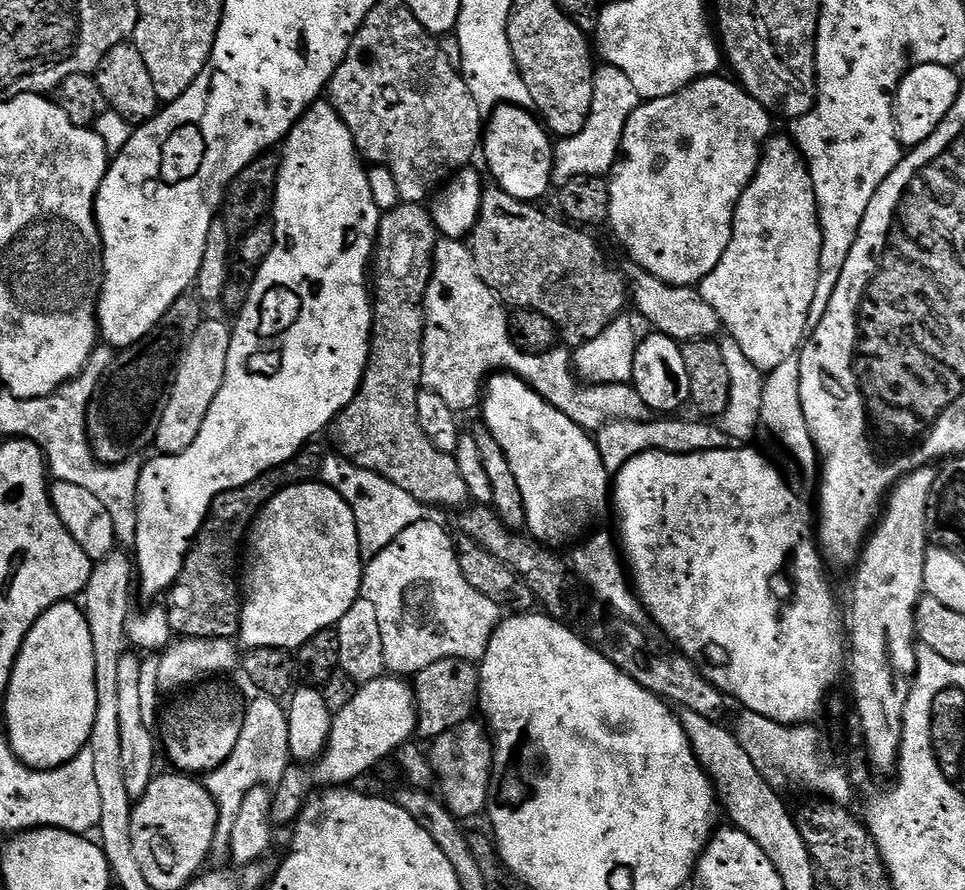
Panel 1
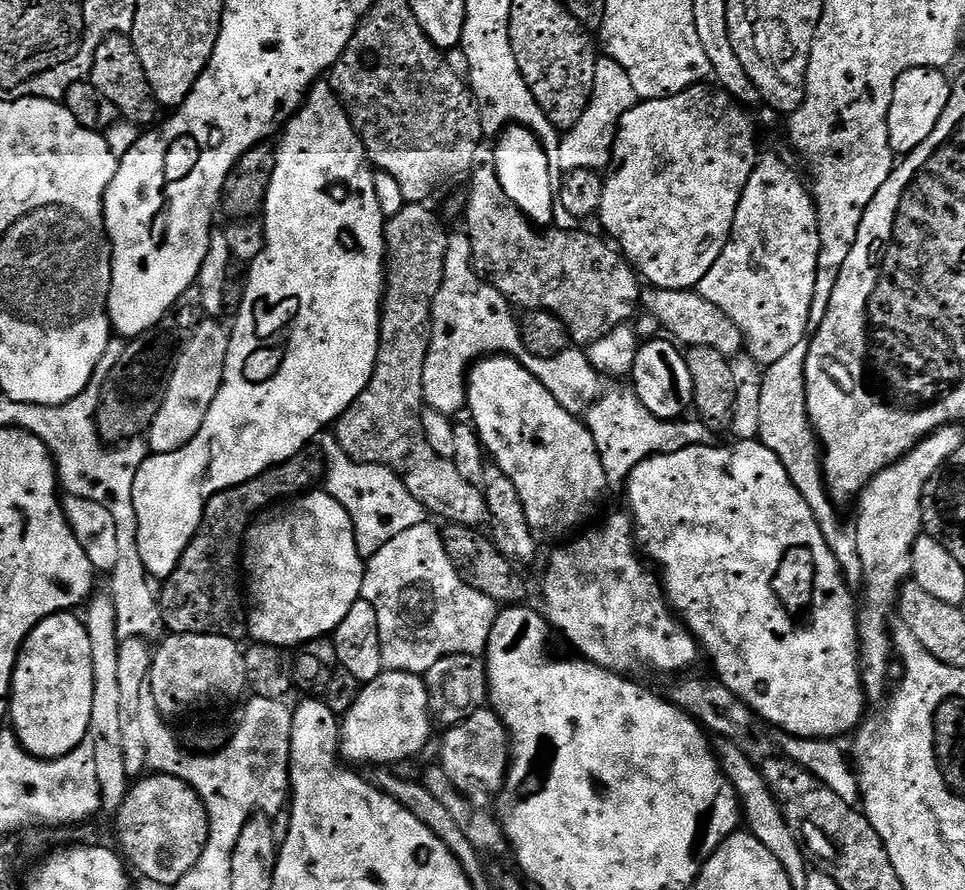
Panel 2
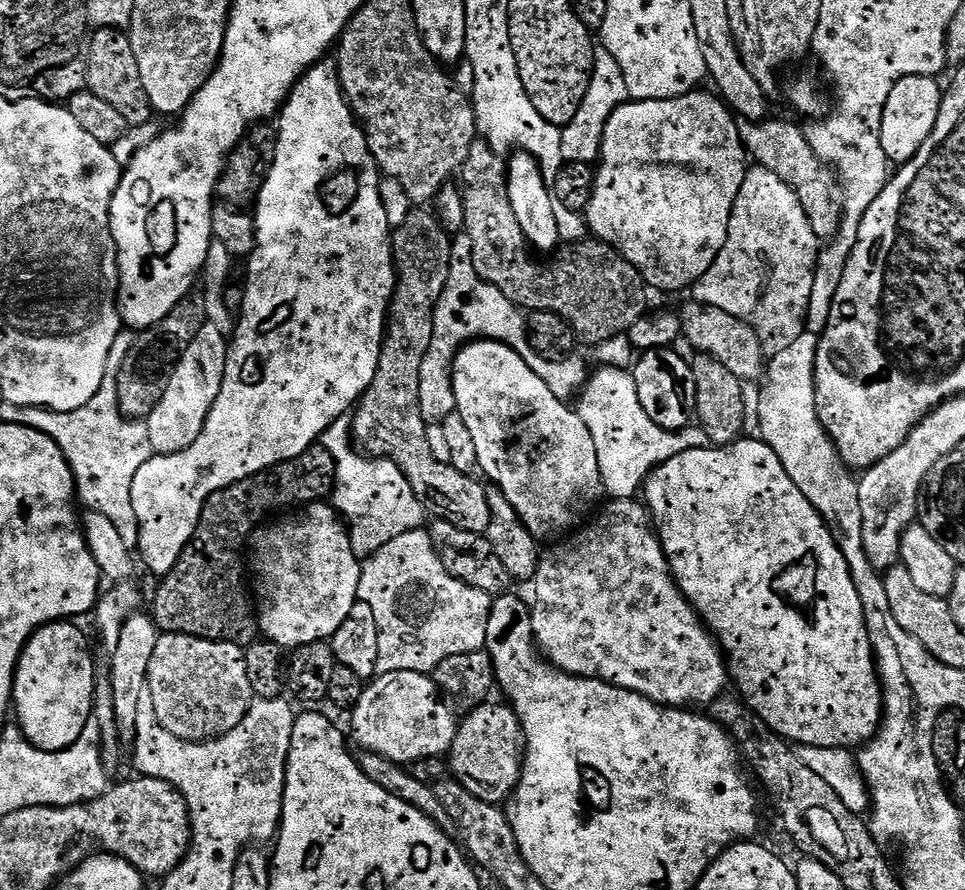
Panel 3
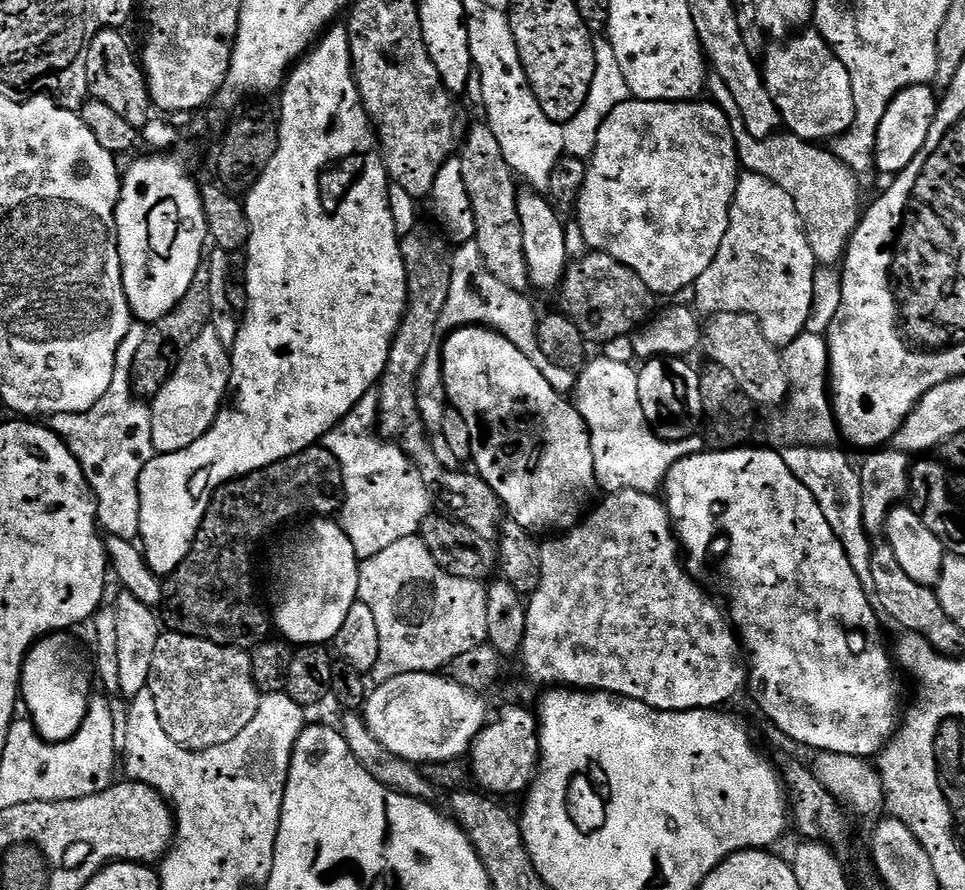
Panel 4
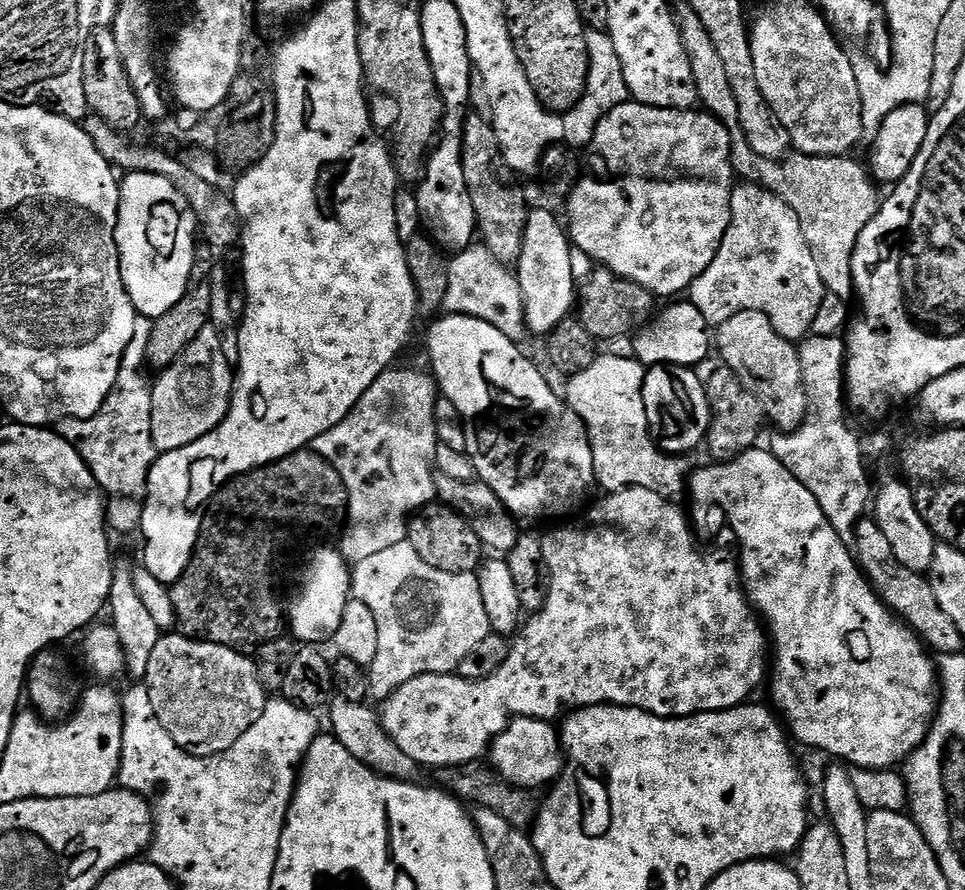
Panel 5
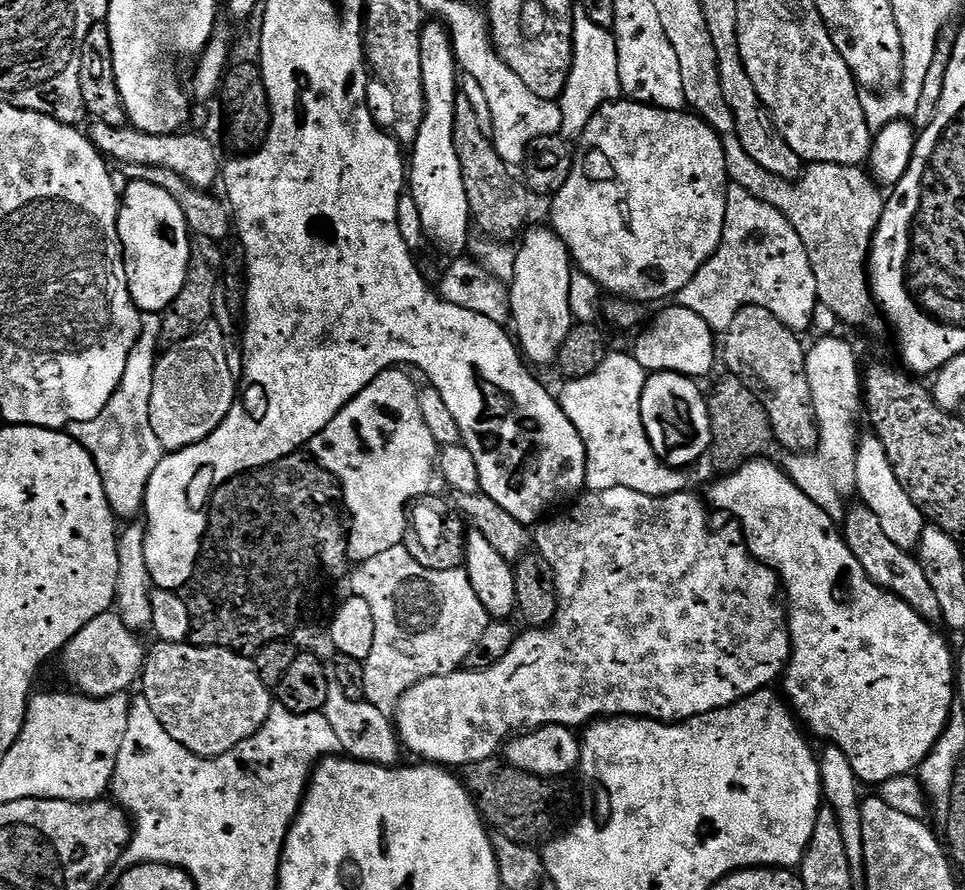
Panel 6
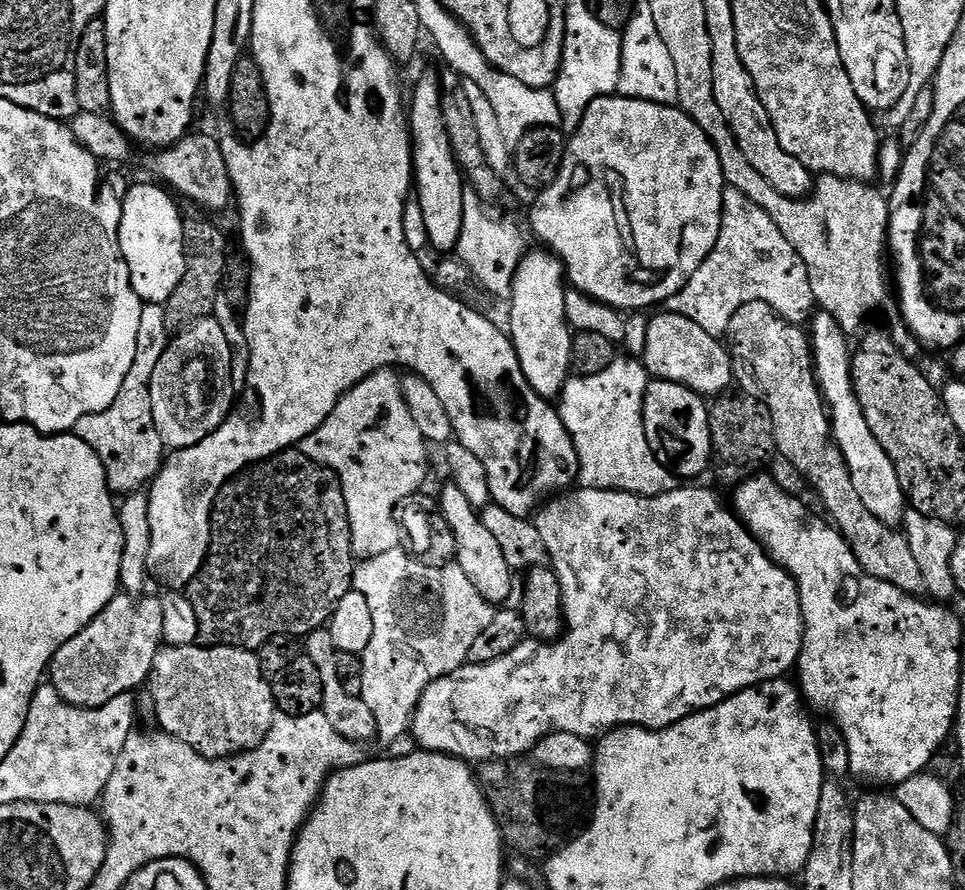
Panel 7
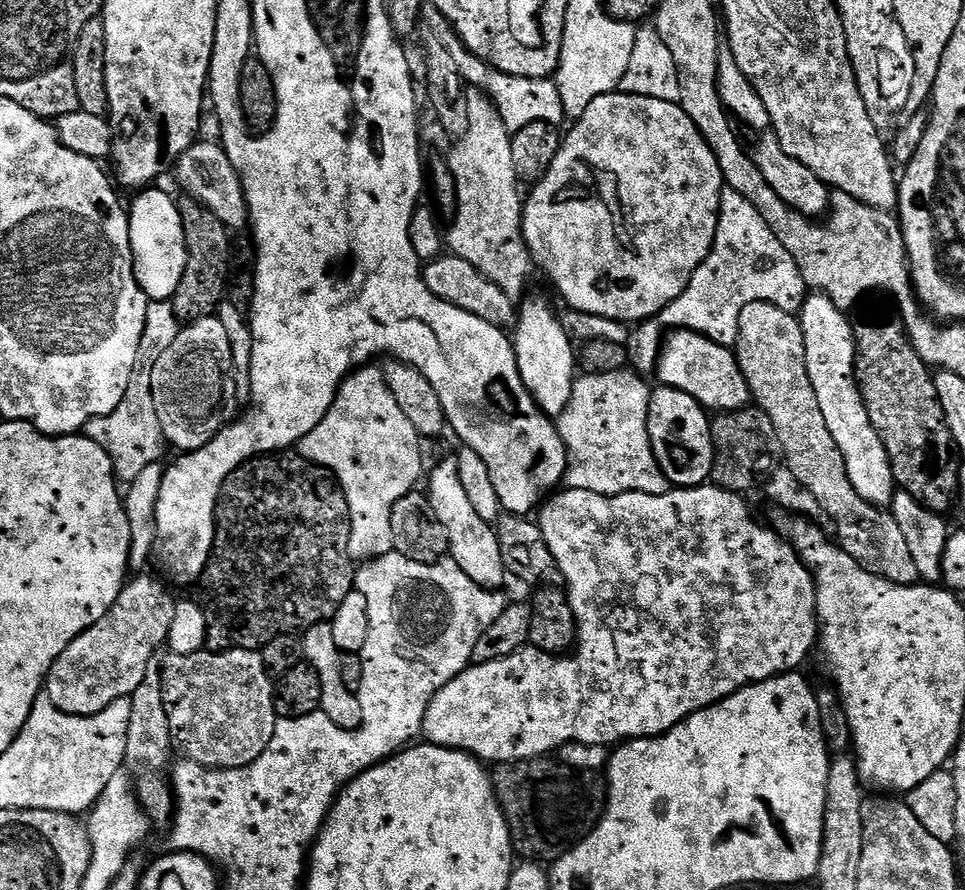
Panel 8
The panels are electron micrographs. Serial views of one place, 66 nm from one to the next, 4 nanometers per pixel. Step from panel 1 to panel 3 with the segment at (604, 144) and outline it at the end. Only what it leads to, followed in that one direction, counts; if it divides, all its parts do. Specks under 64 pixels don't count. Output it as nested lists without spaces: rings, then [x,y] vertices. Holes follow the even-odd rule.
[[[602,46],[597,47],[594,70],[590,78],[590,90],[586,90],[586,98],[582,98],[582,106],[578,106],[578,114],[568,124],[563,125],[562,158],[570,164],[582,162],[592,164],[599,161],[602,134],[606,130],[606,122],[610,122],[610,114],[618,110],[618,106],[629,103],[626,90],[626,78],[622,74],[622,66]]]

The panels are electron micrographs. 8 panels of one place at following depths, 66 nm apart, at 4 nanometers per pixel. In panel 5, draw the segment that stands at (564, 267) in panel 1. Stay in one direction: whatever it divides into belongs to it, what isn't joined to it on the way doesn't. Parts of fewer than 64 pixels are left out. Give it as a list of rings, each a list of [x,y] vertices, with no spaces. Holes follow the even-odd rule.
[[[469,114],[464,118],[464,141],[462,142],[462,174],[466,174],[466,190],[470,194],[470,202],[474,202],[474,214],[479,239],[488,247],[488,252],[494,254],[494,258],[505,266],[515,266],[520,262],[522,250],[522,238],[526,230],[526,218],[530,211],[530,204],[524,201],[524,192],[520,189],[517,173],[506,162],[506,158],[500,149],[500,143],[496,137],[496,131],[492,129],[491,119],[484,114]],[[496,224],[508,224],[508,229],[503,232],[496,228]],[[595,269],[595,272],[581,285],[578,294],[578,318],[586,330],[597,341],[606,342],[610,338],[629,335],[633,330],[644,326],[655,313],[656,298],[652,292],[637,283],[616,276],[608,269]]]

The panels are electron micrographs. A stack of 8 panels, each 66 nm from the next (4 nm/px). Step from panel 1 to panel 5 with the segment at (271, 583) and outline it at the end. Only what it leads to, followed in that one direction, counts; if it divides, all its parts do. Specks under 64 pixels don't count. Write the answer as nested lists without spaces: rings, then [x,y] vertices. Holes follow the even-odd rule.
[[[339,547],[314,549],[300,576],[300,592],[294,593],[292,601],[286,604],[286,624],[290,632],[292,628],[291,635],[304,646],[320,646],[323,640],[331,641],[351,596],[352,573]]]

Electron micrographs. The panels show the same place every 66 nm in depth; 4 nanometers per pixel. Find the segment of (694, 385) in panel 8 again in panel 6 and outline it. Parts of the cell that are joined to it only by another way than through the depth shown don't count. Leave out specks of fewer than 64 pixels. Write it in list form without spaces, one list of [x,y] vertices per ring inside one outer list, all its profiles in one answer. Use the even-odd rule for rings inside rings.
[[[677,304],[669,305],[650,324],[650,326],[635,340],[632,353],[639,364],[647,372],[676,372],[684,376],[701,378],[708,375],[718,360],[718,346],[714,344],[715,332],[704,318],[692,310],[686,310]]]

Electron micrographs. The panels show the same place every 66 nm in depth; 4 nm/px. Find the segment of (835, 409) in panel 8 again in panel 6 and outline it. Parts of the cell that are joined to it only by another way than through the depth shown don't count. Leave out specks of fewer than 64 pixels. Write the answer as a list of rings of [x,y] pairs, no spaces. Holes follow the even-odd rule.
[[[875,434],[861,435],[856,445],[856,491],[860,496],[859,503],[870,509],[874,518],[878,518],[886,538],[894,542],[894,546],[916,550],[926,525],[923,514],[913,502],[912,495],[898,482],[894,474],[894,466],[890,466],[890,458],[882,446],[879,436]]]

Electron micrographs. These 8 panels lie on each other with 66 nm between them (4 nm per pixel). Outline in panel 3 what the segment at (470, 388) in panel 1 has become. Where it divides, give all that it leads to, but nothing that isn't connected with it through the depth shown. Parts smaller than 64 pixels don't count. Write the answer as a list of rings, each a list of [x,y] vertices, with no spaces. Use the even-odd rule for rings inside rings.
[[[460,234],[452,241],[452,265],[450,266],[450,278],[446,278],[446,286],[442,290],[442,298],[438,298],[438,306],[434,310],[434,334],[430,338],[430,350],[426,350],[426,358],[422,358],[422,374],[420,375],[420,413],[424,415],[428,424],[440,424],[450,413],[456,411],[456,399],[454,398],[454,386],[452,385],[452,364],[456,361],[456,355],[465,344],[473,340],[496,340],[499,344],[510,346],[550,386],[550,394],[554,398],[568,402],[571,396],[575,397],[587,383],[590,377],[590,369],[584,360],[579,360],[579,355],[573,354],[566,360],[547,360],[530,346],[528,341],[528,325],[526,316],[521,309],[517,308],[498,286],[486,282],[480,275],[477,265],[472,263],[472,243],[466,234]]]

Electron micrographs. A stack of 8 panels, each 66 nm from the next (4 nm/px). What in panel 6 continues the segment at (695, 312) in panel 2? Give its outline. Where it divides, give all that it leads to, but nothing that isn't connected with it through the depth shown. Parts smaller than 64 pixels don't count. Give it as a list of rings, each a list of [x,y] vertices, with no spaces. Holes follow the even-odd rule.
[[[750,306],[743,308],[730,322],[727,332],[723,333],[722,340],[722,360],[728,363],[727,371],[736,376],[748,389],[760,397],[762,406],[772,423],[772,434],[775,443],[788,448],[789,453],[811,452],[816,446],[820,435],[816,429],[816,414],[812,405],[812,395],[810,394],[810,382],[806,378],[806,344],[803,344],[801,337],[795,332],[791,332],[786,325],[778,322],[770,310]]]

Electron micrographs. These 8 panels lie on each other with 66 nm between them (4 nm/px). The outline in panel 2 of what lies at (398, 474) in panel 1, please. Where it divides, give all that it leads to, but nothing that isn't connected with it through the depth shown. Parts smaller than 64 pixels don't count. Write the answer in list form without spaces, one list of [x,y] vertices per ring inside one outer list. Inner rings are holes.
[[[405,203],[402,210],[386,220],[384,226],[384,250],[386,253],[386,279],[384,302],[380,306],[380,345],[378,358],[370,382],[353,404],[341,414],[334,425],[334,435],[342,450],[357,464],[377,464],[389,468],[403,480],[406,490],[424,507],[425,513],[441,516],[448,524],[465,524],[476,528],[488,520],[488,507],[483,491],[477,485],[466,482],[458,474],[455,463],[438,455],[430,446],[422,426],[425,411],[422,374],[426,366],[428,338],[432,318],[432,303],[442,286],[449,233],[444,232],[440,220],[428,209],[427,203]]]

